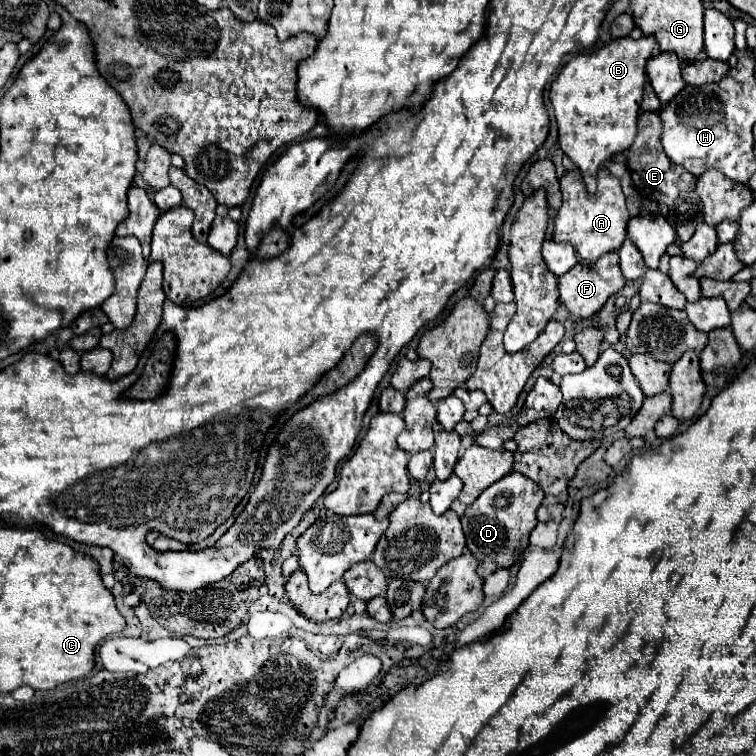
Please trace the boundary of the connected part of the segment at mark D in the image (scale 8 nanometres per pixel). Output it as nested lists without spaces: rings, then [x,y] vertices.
[[[513,471],[503,481],[485,489],[461,517],[467,549],[477,557],[479,577],[487,577],[497,569],[511,567],[519,561],[519,553],[529,545],[529,533],[537,525],[537,507],[543,501],[543,489],[521,473]]]

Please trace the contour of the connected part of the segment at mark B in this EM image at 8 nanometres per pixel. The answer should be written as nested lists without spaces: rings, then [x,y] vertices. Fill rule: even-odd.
[[[631,37],[613,39],[610,43],[591,54],[579,54],[559,73],[559,77],[551,83],[549,99],[555,109],[557,119],[557,131],[559,131],[559,147],[563,153],[575,163],[579,169],[585,189],[589,193],[595,193],[597,187],[597,169],[611,159],[615,153],[621,153],[631,147],[631,141],[635,141],[635,123],[643,99],[643,85],[645,85],[645,65],[651,57],[651,39],[643,37],[639,41]]]

